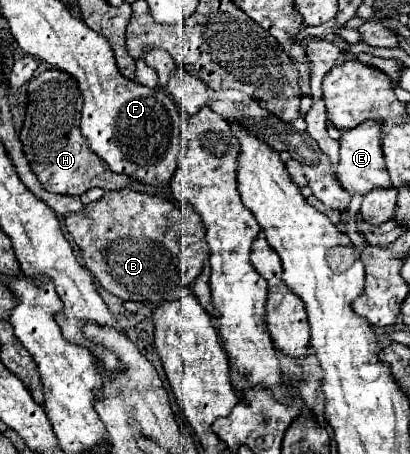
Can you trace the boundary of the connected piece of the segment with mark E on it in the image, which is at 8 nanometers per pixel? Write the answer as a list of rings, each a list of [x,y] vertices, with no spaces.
[[[363,122],[351,130],[345,130],[341,136],[341,152],[339,152],[339,168],[337,168],[337,178],[341,186],[351,192],[351,194],[367,194],[373,188],[389,188],[391,180],[385,170],[385,158],[383,158],[383,148],[381,148],[381,134],[383,124],[381,122]]]

